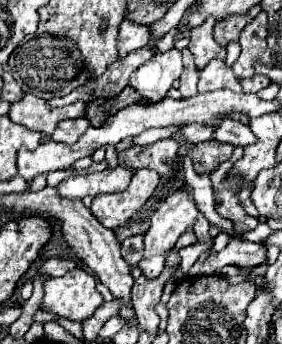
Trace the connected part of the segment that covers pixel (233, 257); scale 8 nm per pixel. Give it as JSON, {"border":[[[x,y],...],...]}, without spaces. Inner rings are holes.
{"border":[[[230,238],[228,246],[214,256],[210,256],[210,274],[220,274],[222,266],[236,264],[236,266],[258,266],[266,262],[266,248],[248,240]]]}

